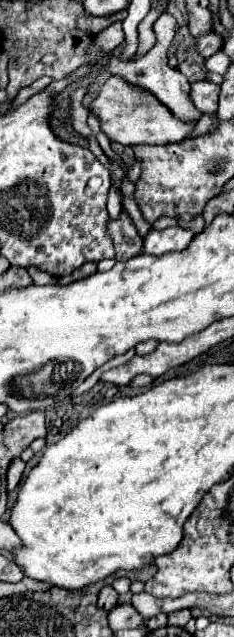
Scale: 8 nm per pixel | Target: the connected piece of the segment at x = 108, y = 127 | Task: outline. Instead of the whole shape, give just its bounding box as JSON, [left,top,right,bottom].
[88,76,192,146]

